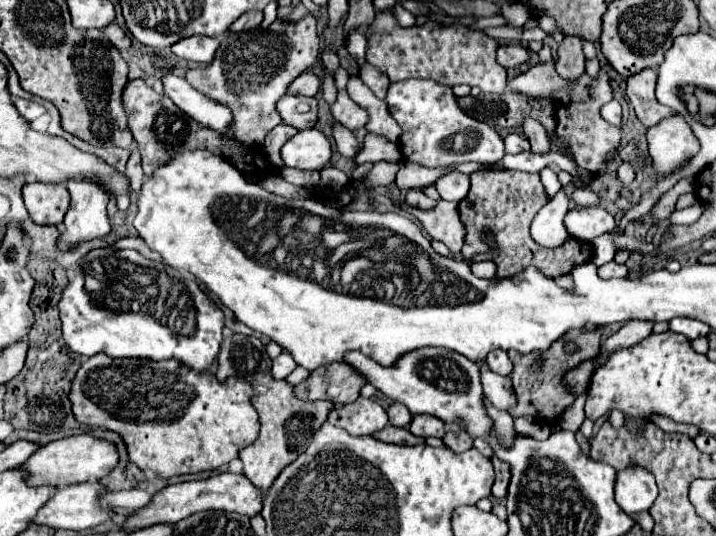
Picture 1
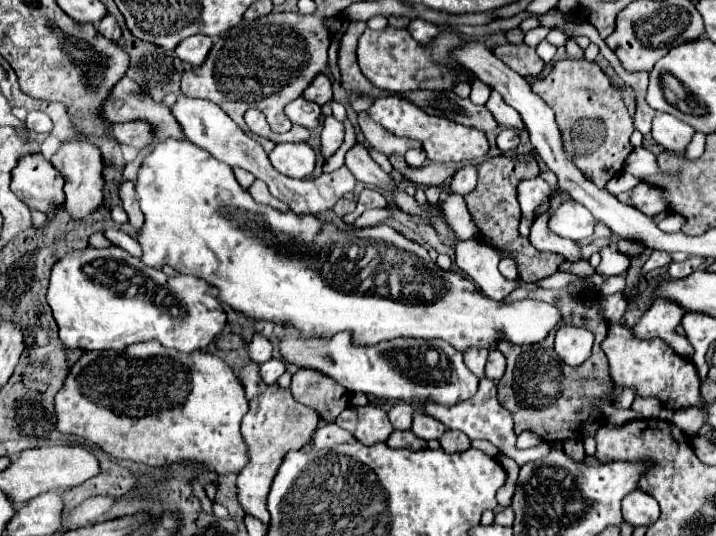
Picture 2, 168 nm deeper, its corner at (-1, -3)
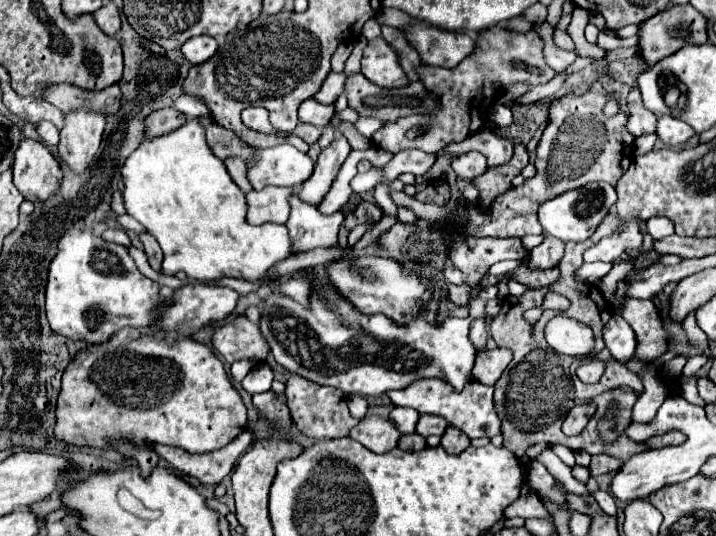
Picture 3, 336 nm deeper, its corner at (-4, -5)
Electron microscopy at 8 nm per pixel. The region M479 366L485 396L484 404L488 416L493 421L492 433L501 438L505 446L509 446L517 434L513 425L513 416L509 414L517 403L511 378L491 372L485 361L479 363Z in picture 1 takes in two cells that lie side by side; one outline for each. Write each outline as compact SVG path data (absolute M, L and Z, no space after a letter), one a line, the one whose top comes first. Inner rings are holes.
M485 361L479 363L479 366L485 400L500 411L511 411L517 403L513 386L511 386L511 378L491 372Z
M484 400L488 416L492 418L493 430L492 433L501 438L501 442L505 446L509 446L513 438L516 436L516 431L513 425L513 416L509 412L500 411L493 407L489 401Z

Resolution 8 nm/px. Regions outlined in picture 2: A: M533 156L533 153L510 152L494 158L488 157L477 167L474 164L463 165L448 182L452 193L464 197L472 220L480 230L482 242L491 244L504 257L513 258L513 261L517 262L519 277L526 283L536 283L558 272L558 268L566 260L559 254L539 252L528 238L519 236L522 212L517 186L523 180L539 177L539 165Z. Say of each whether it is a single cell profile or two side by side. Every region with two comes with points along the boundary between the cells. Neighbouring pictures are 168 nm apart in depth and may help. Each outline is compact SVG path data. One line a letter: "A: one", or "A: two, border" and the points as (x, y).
A: two, border (477, 166), (475, 187), (464, 197)

